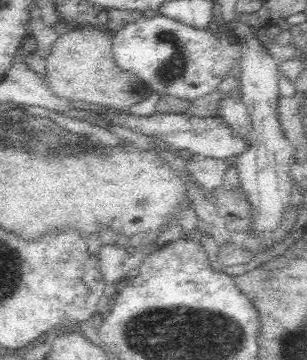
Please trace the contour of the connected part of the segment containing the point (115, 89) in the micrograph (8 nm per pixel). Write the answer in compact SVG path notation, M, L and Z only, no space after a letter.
M71 26L68 32L59 35L52 43L49 55L44 59L43 83L53 95L72 102L75 105L95 108L98 105L108 109L127 111L135 103L147 98L151 93L148 87L136 76L127 71L121 71L111 55L112 32L101 29L85 29L85 27Z

